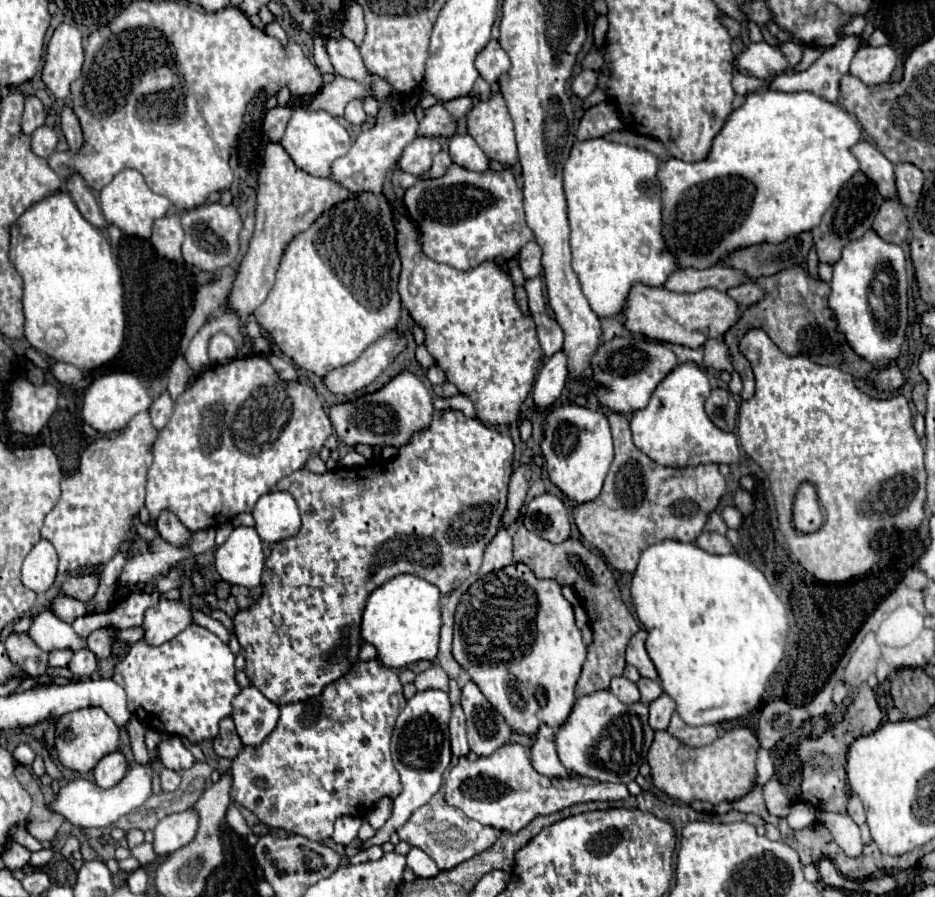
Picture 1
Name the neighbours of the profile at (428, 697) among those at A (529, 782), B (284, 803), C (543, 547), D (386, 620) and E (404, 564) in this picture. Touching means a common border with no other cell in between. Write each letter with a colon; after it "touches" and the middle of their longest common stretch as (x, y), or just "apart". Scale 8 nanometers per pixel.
A: touches (445, 775)
B: touches (391, 754)
C: apart
D: apart
E: apart

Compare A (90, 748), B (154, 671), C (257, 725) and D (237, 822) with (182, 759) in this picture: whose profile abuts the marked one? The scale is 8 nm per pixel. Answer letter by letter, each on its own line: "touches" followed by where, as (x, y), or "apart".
A: apart
B: touches (172, 733)
C: apart
D: apart

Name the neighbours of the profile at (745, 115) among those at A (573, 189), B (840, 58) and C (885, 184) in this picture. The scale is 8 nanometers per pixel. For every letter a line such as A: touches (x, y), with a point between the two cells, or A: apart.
A: touches (662, 219)
B: touches (807, 91)
C: touches (855, 155)

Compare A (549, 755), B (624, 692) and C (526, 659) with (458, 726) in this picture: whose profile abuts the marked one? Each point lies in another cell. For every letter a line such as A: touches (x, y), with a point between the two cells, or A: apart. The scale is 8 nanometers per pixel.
A: apart
B: apart
C: apart

